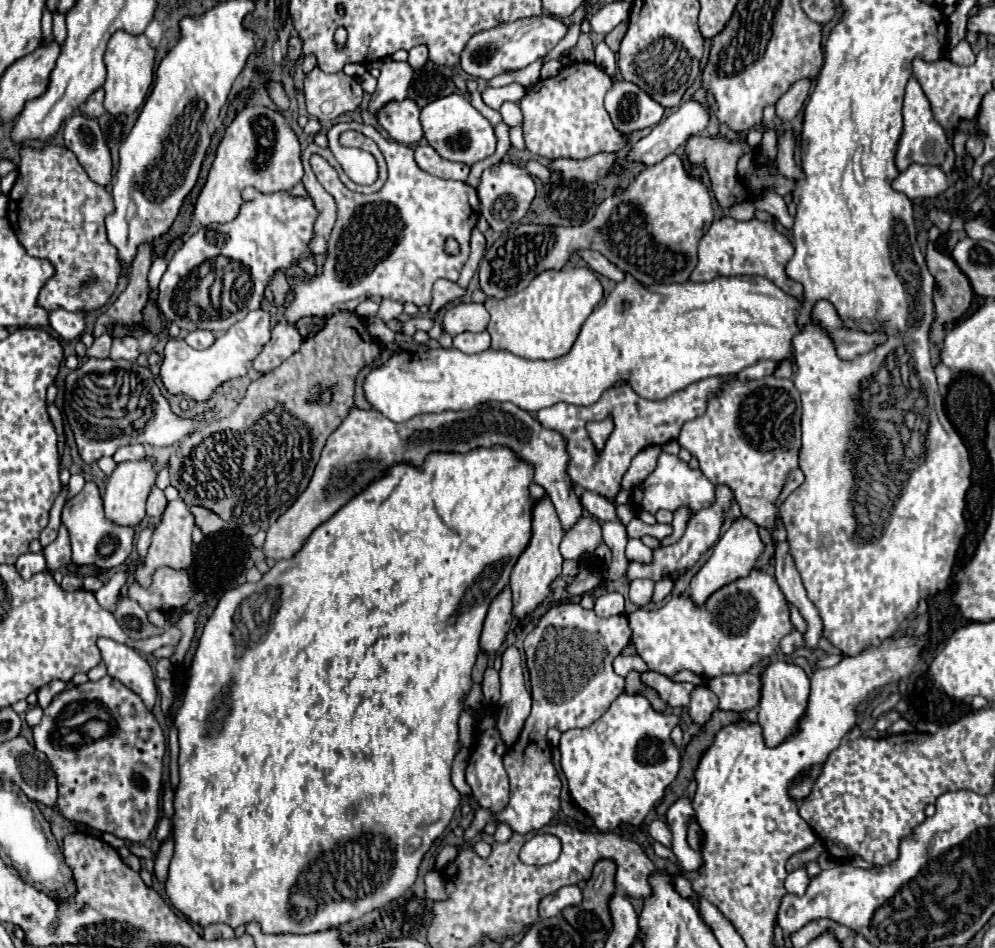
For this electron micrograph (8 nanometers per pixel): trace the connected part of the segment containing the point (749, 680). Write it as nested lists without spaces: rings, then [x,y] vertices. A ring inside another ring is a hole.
[[[738,673],[720,675],[708,681],[708,687],[716,693],[722,711],[750,711],[760,703],[762,675]]]

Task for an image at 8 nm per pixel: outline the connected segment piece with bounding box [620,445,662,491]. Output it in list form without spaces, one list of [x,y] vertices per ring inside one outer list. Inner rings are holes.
[[[650,445],[648,449],[642,449],[632,459],[632,465],[630,465],[628,473],[624,475],[620,489],[632,491],[636,485],[640,485],[656,469],[656,461],[658,461],[658,455],[660,453],[662,453],[662,447],[660,445]]]

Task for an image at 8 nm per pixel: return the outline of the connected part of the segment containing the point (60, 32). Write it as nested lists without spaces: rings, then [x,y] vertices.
[[[54,13],[54,39],[58,43],[64,43],[64,39],[66,39],[66,23],[64,23],[62,13]]]

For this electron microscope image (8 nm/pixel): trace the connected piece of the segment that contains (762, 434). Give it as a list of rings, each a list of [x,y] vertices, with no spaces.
[[[770,375],[756,381],[740,381],[732,377],[708,399],[708,409],[702,417],[682,425],[678,443],[698,459],[700,471],[712,485],[726,485],[734,493],[744,517],[764,529],[774,529],[774,519],[778,517],[776,499],[786,475],[798,467],[802,447],[800,393],[792,379]]]

